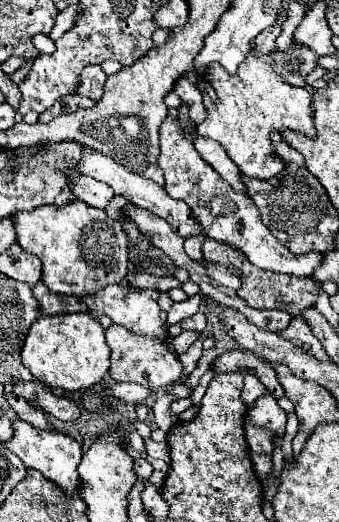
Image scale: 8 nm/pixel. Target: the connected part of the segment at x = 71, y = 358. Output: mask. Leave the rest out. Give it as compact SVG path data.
M64 314L64 316L40 316L30 326L24 348L22 362L32 372L32 376L50 386L62 390L86 390L100 384L110 368L110 348L104 340L104 328L100 322L88 314Z

